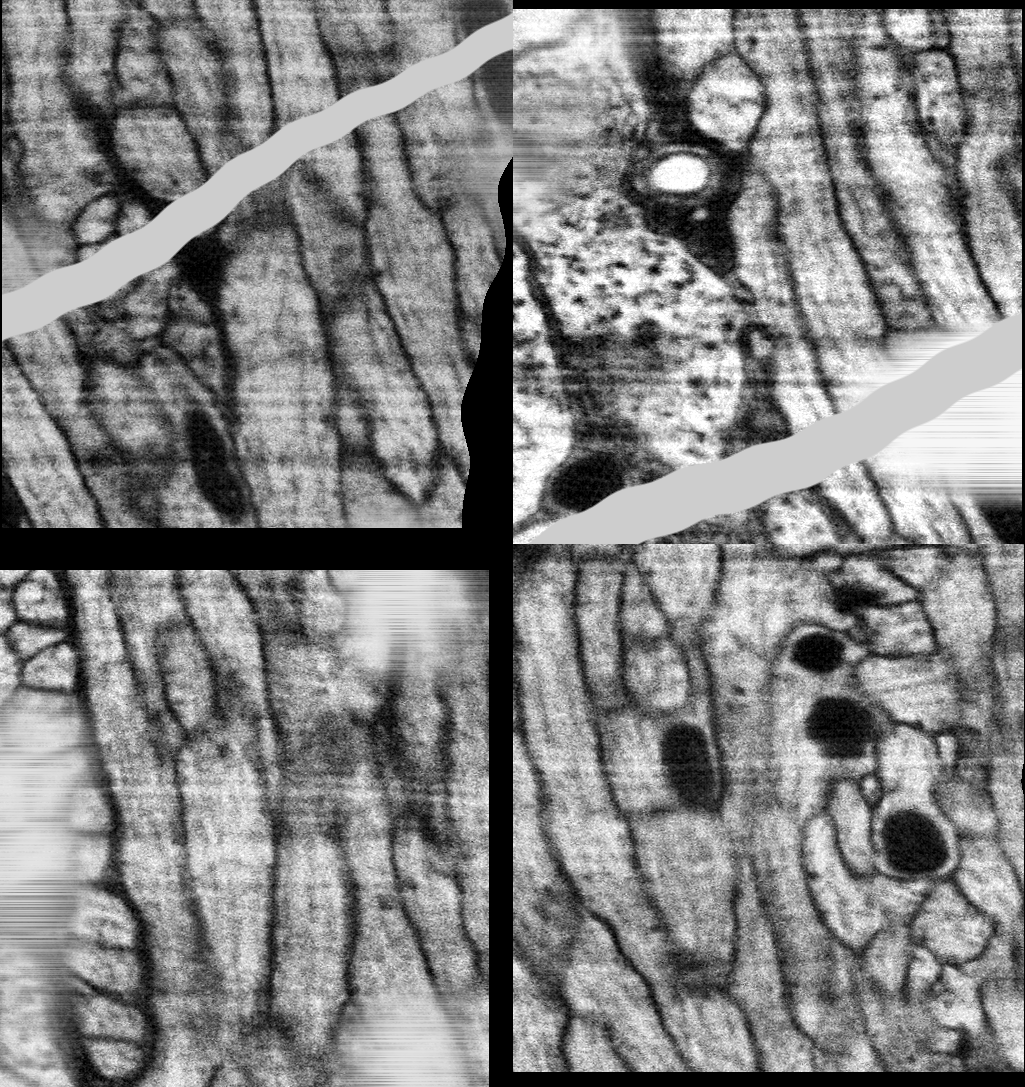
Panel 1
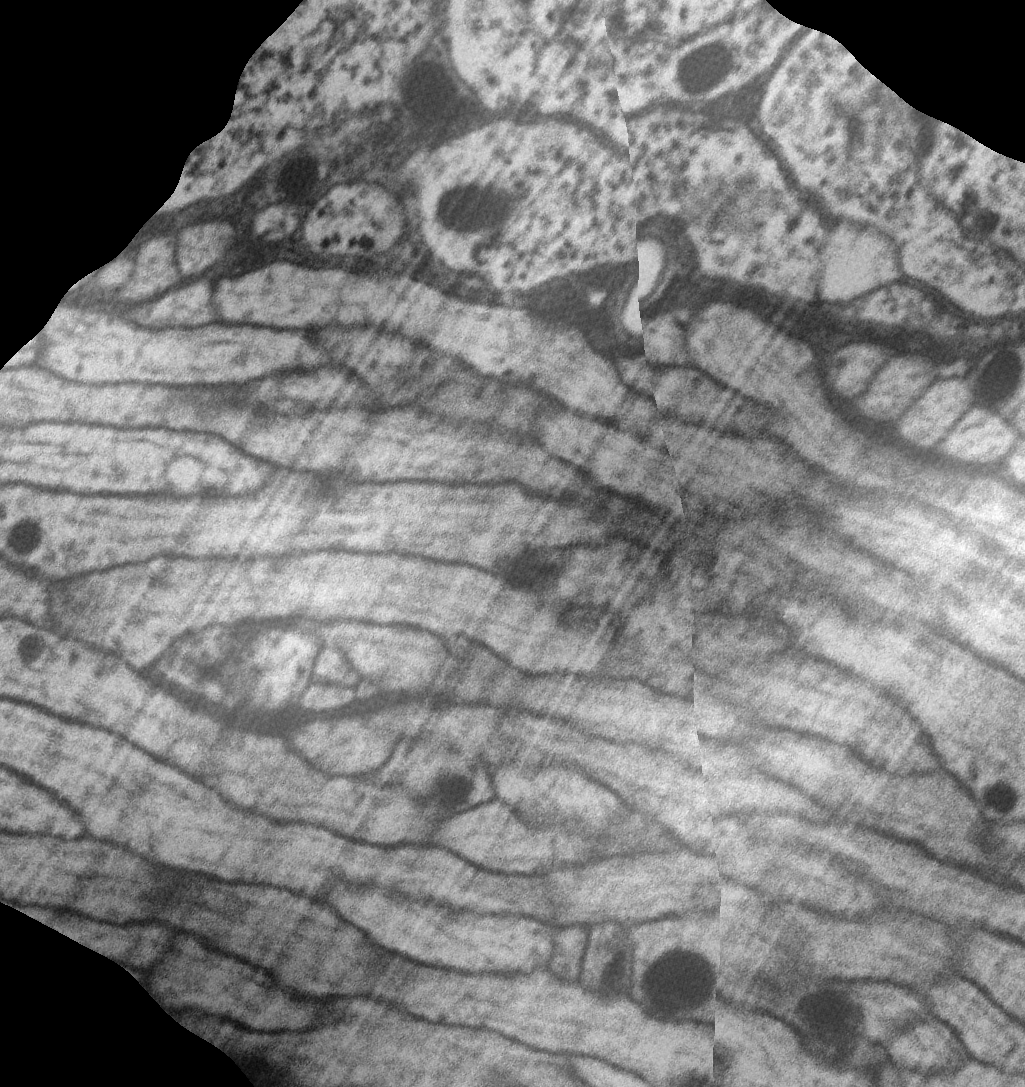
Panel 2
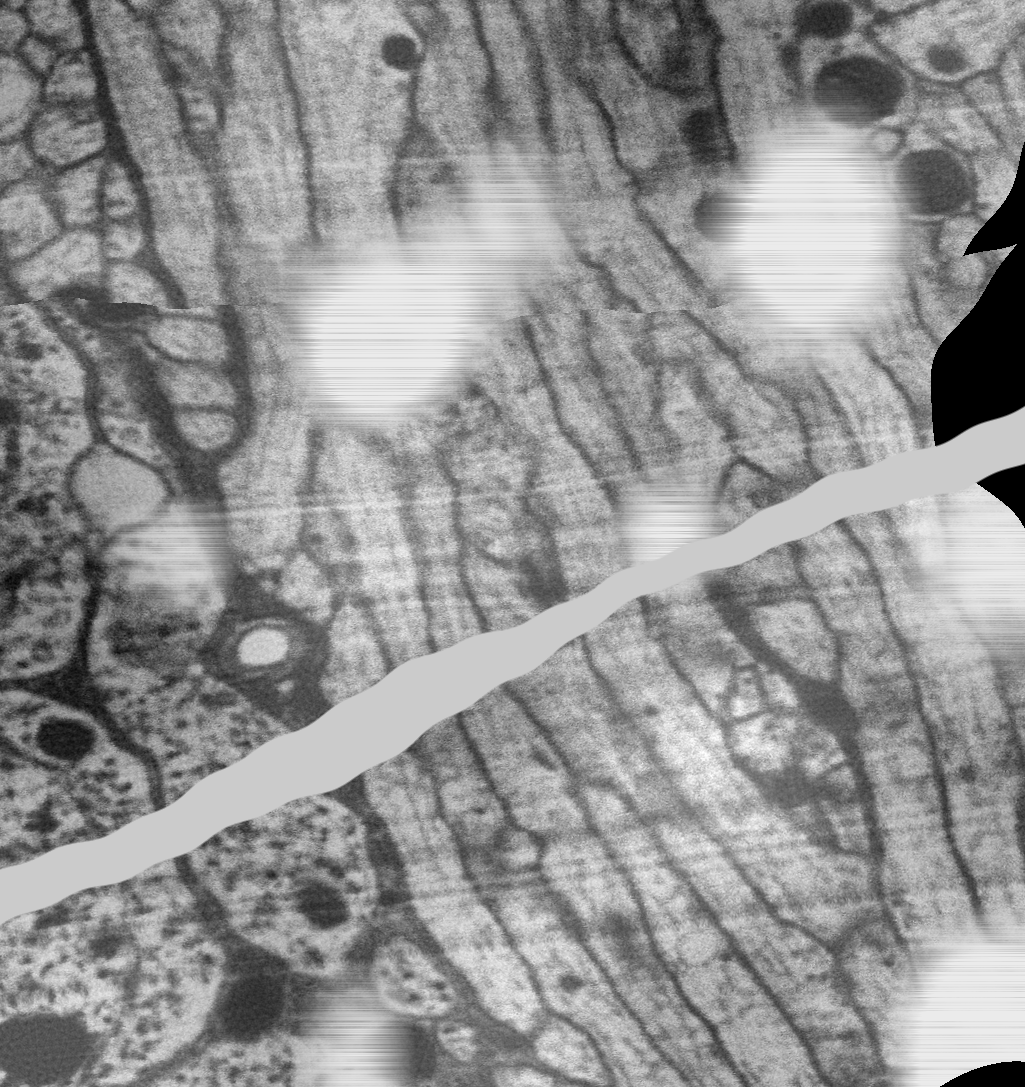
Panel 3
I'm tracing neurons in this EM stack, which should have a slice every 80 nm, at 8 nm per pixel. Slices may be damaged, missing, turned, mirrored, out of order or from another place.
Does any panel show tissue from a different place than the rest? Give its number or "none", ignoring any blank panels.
none

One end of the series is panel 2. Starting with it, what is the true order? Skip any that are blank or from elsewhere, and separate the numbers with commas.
2, 3, 1

